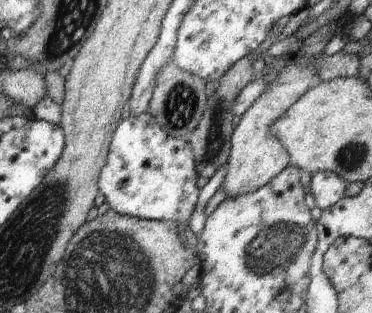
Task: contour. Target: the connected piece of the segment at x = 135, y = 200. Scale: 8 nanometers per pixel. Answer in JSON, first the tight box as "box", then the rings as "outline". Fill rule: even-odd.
{"box":[97,114,199,225],"outline":[[[152,114],[121,119],[109,147],[106,163],[100,172],[97,186],[105,197],[110,209],[116,213],[130,217],[149,220],[170,220],[178,225],[190,219],[196,203],[198,203],[199,188],[196,181],[199,173],[196,171],[194,154],[190,144],[182,138],[168,135]]]}

